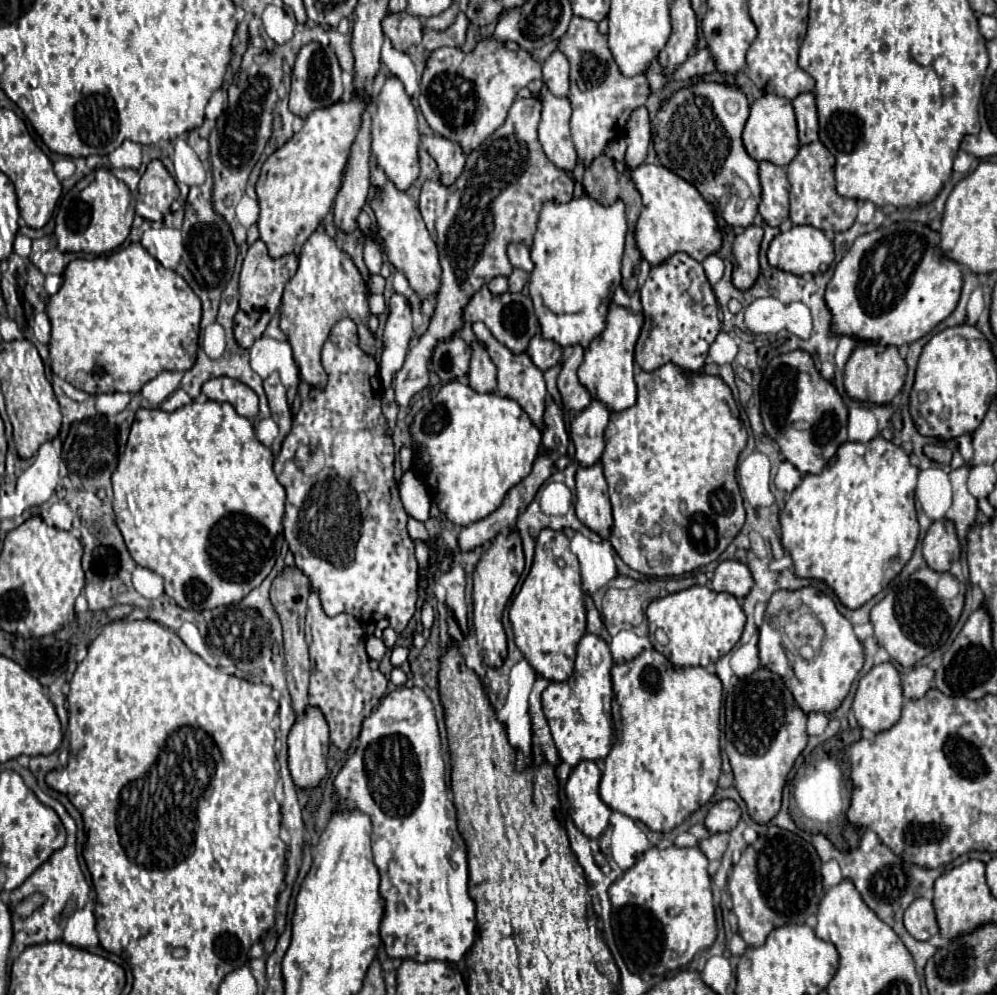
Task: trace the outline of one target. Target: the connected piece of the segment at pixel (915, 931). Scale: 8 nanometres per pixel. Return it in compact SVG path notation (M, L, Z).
M919 897L907 907L907 911L905 911L905 929L917 941L929 941L939 931L937 921L935 921L933 903L929 899Z

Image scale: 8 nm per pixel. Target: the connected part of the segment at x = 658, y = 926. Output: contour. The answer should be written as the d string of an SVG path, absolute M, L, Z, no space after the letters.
M651 847L611 885L613 933L631 973L665 975L687 965L717 937L711 877L705 853L695 847Z

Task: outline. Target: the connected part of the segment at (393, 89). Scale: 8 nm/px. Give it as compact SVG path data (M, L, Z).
M391 75L385 85L381 87L377 101L375 101L375 115L373 115L373 127L371 127L371 151L377 157L377 163L383 167L387 179L391 179L399 189L407 189L419 175L419 141L421 134L418 129L417 113L411 105L409 95L405 93L403 83Z

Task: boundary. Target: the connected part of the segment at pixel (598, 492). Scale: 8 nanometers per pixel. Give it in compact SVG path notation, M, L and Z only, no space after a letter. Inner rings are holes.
M597 461L591 467L579 467L575 485L575 513L583 519L583 523L587 523L587 527L597 531L601 537L607 537L611 529L611 503L601 463Z

